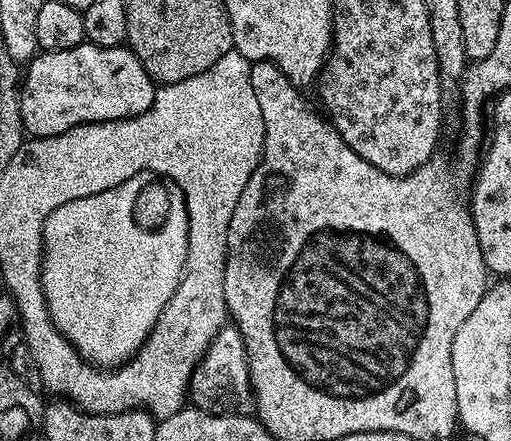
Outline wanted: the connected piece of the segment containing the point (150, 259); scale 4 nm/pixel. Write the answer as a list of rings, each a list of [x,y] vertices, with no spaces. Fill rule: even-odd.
[[[139,173],[110,191],[62,203],[44,224],[40,282],[50,319],[64,338],[93,365],[115,367],[129,361],[150,335],[158,315],[184,274],[188,250],[186,203],[178,186],[158,173]]]

